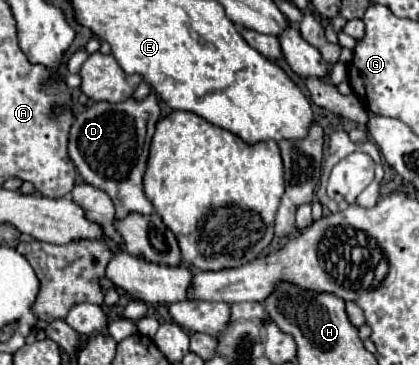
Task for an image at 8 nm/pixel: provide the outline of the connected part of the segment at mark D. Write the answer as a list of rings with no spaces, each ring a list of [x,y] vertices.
[[[151,92],[143,100],[129,98],[119,104],[95,102],[73,118],[69,134],[69,156],[83,180],[109,194],[115,204],[117,218],[129,212],[151,214],[153,204],[143,192],[143,172],[147,168],[147,148],[153,128],[161,116],[157,94]]]

